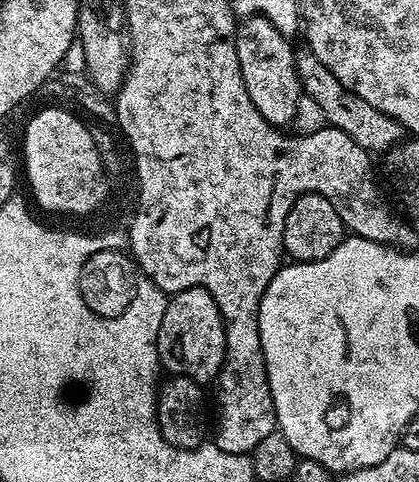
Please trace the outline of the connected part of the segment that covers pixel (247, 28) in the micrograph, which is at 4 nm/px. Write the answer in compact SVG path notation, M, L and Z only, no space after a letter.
M246 17L237 27L239 71L243 75L247 95L251 95L251 103L255 103L259 115L278 127L294 124L296 108L303 96L295 71L294 46L289 45L289 41L290 38L280 33L265 17Z

